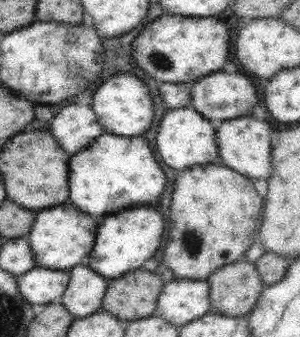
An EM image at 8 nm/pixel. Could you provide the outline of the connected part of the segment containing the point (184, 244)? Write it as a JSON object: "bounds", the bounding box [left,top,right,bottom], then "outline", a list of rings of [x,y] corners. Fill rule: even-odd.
{"bounds":[163,164,261,280],"outline":[[[222,164],[194,165],[181,171],[173,181],[169,227],[163,259],[175,277],[203,280],[221,266],[243,258],[251,245],[251,235],[261,199],[251,181]]]}

